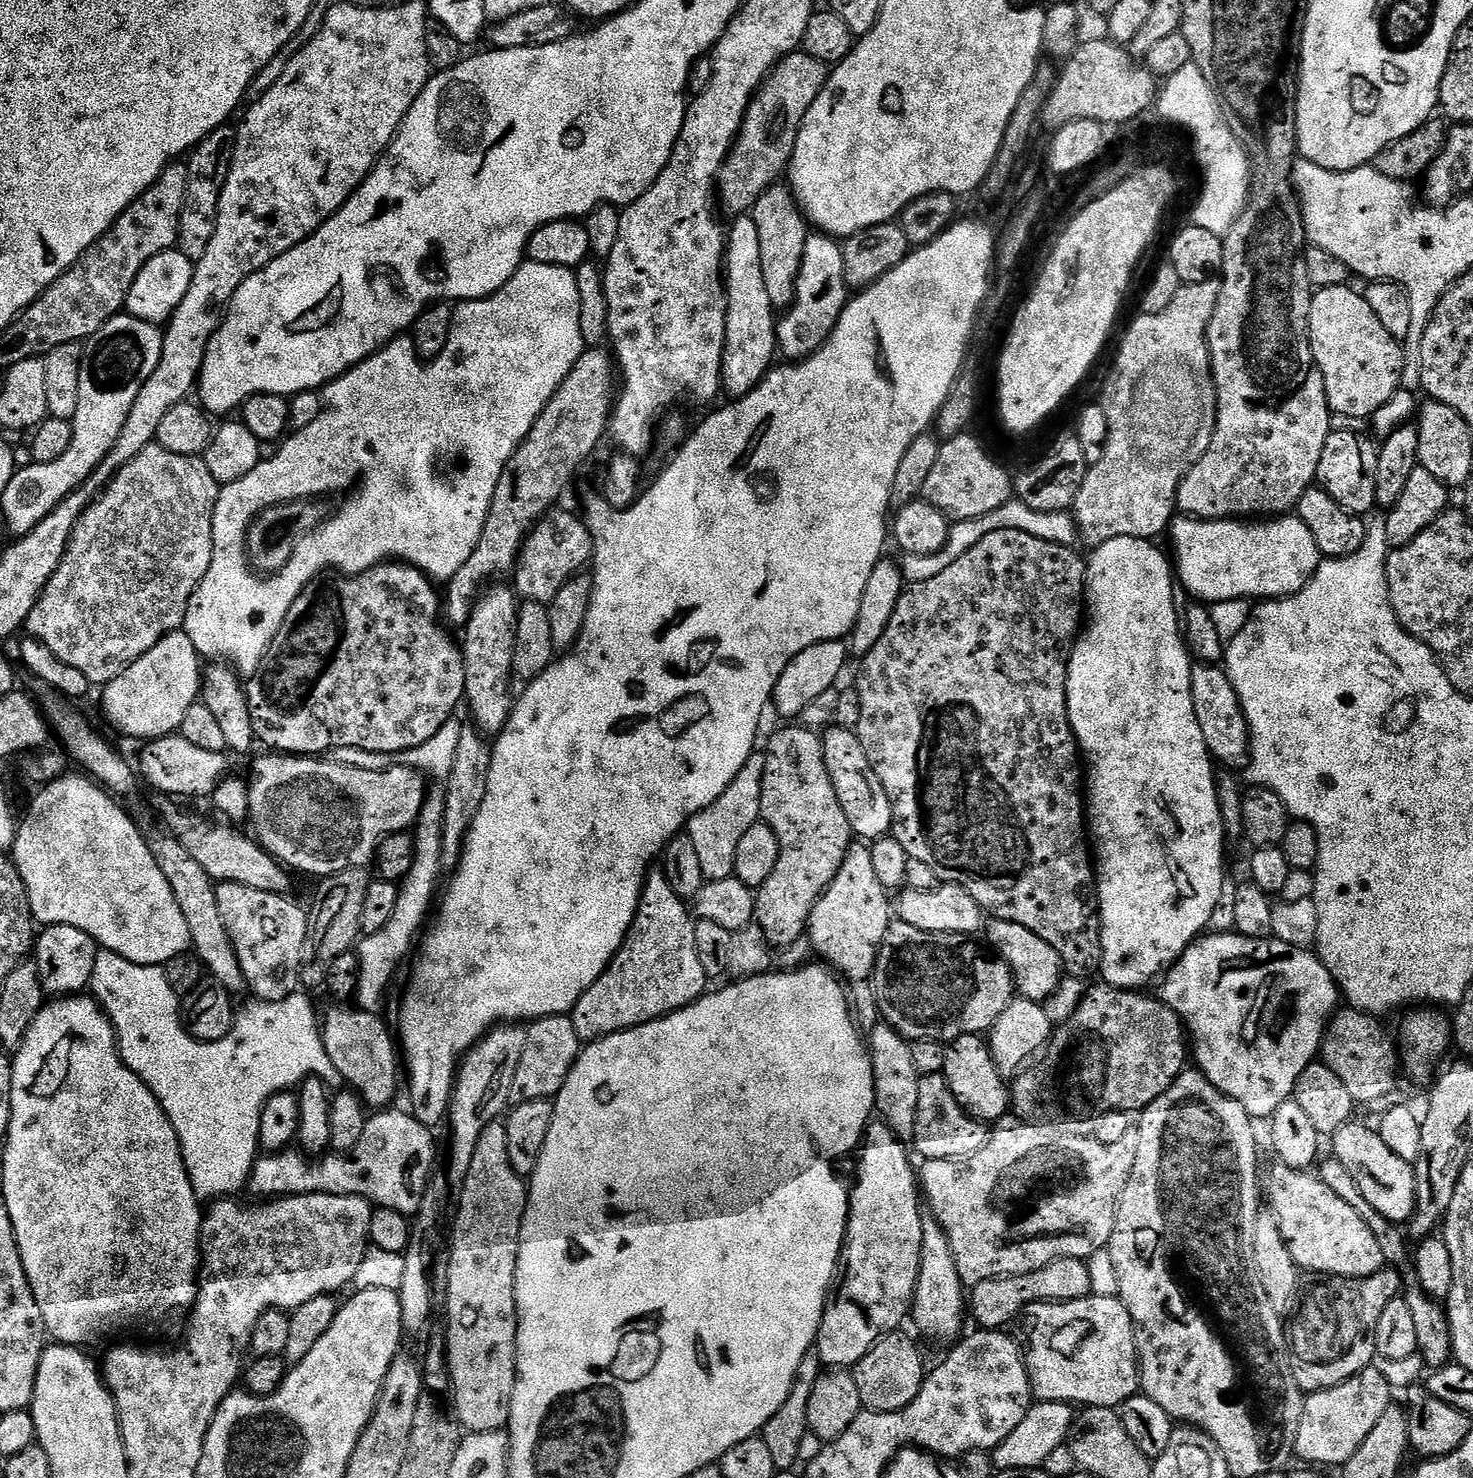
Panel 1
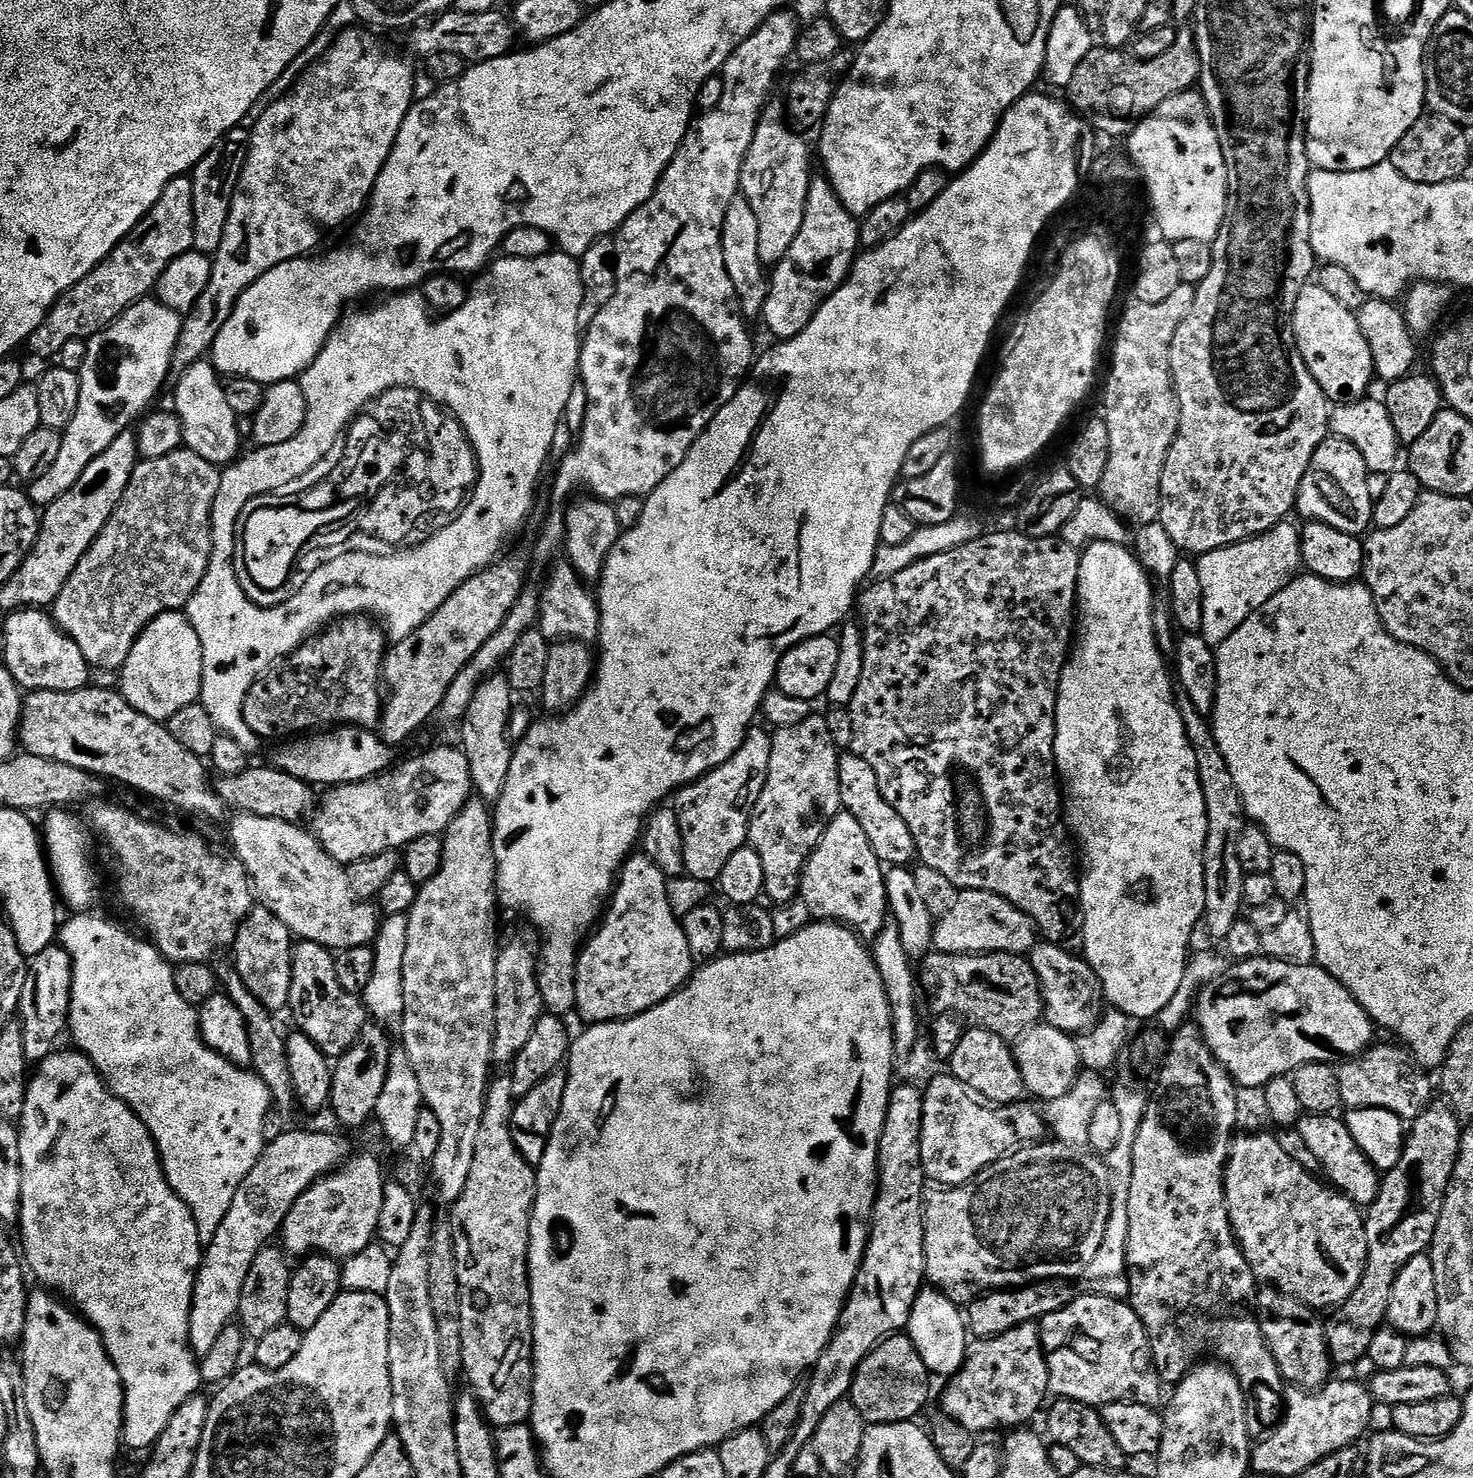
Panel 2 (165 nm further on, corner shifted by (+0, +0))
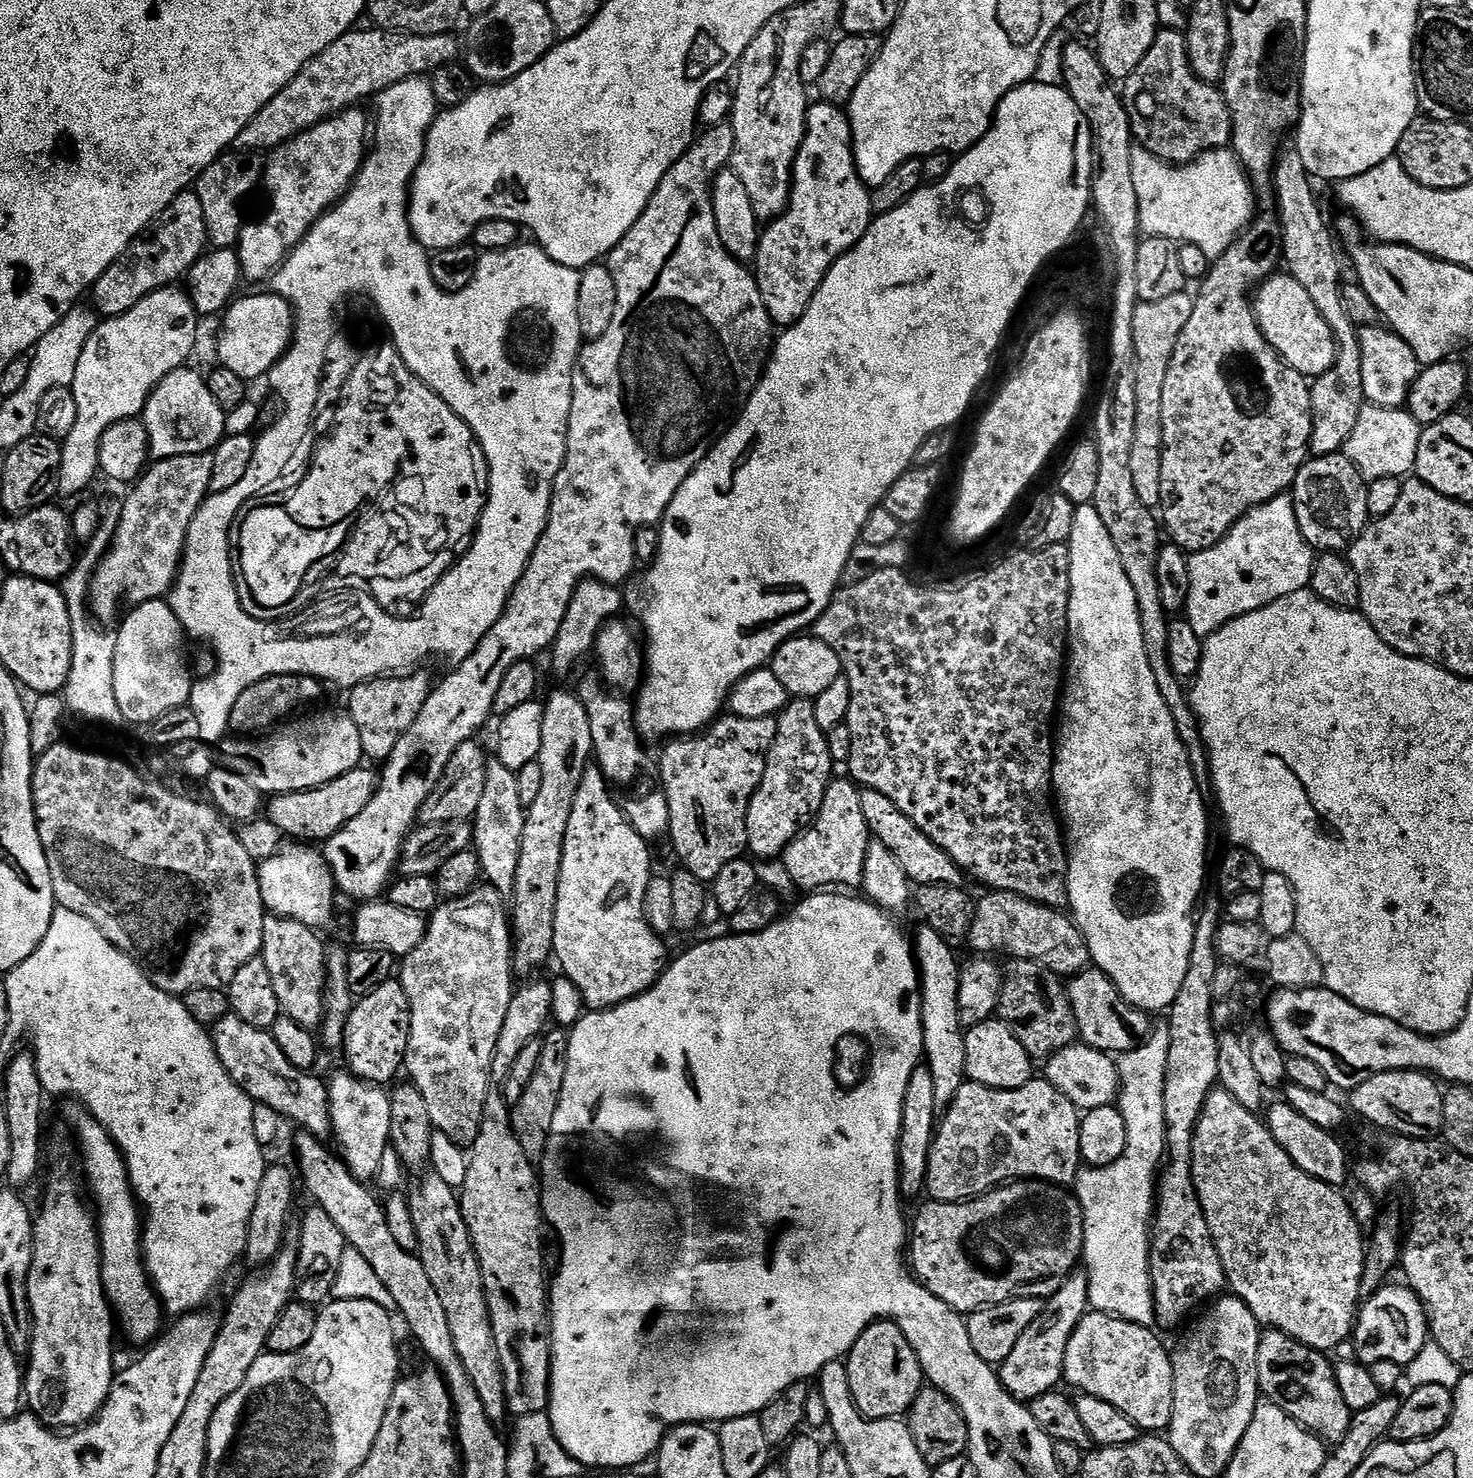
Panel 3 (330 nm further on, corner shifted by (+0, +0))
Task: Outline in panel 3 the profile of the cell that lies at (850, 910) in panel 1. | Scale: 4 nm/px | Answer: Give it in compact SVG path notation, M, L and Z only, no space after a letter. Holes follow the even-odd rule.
M833 779L816 819L784 851L783 862L797 889L832 890L839 886L844 890L856 890L861 887L870 833L862 814L860 794L861 789L853 779Z

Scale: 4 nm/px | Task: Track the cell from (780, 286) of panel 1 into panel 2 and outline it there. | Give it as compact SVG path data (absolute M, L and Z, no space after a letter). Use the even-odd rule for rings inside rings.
M765 104L740 175L739 195L744 196L746 202L750 202L750 210L754 210L754 219L758 222L758 258L762 258L766 266L782 262L794 238L798 238L802 218L806 218L806 198L814 179L808 144L799 136L799 131L791 130L796 131L786 119L785 105Z

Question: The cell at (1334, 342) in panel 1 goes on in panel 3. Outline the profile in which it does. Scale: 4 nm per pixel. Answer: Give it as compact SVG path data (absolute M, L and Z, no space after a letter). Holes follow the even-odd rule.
M1273 274L1269 276L1263 284L1255 289L1252 309L1256 312L1256 321L1266 338L1266 342L1270 346L1274 346L1274 350L1278 355L1290 367L1298 370L1298 374L1315 378L1326 374L1326 370L1330 370L1330 366L1334 366L1336 361L1336 339L1334 334L1330 330L1326 318L1322 318L1314 298L1310 298L1310 294L1306 294L1306 289L1299 282L1294 282L1292 276L1287 274Z

